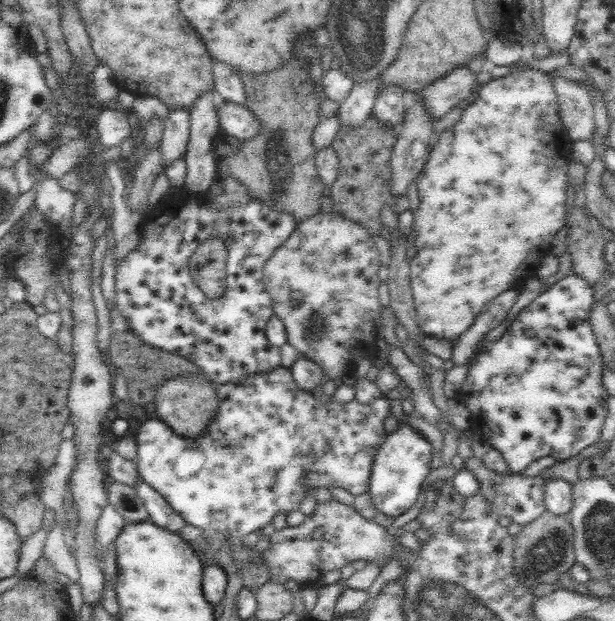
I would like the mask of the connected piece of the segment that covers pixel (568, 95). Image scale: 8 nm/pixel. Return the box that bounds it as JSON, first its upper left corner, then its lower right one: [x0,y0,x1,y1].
[553,76,596,142]

